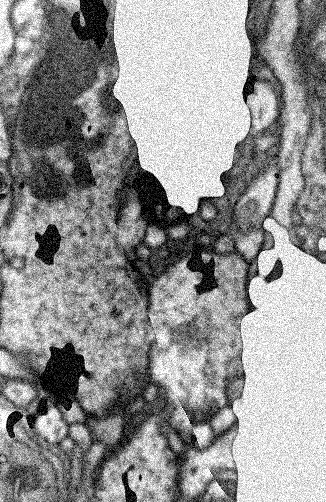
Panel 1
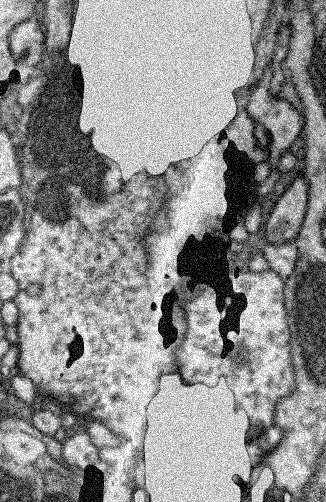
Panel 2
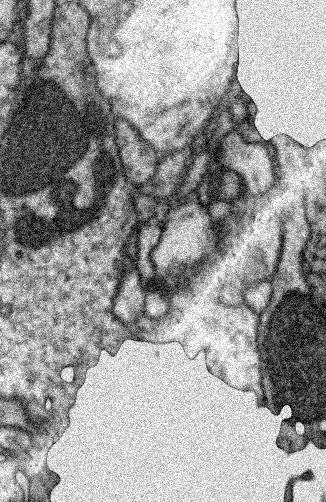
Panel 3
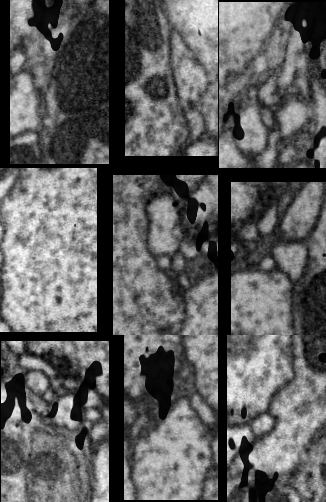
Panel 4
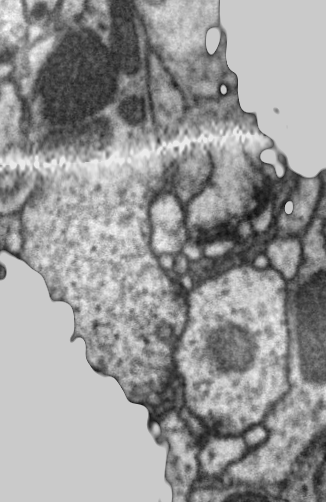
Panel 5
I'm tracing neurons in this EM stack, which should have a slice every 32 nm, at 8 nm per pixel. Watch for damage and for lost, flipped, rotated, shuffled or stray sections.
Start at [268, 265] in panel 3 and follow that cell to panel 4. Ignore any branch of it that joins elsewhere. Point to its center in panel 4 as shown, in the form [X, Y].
[300, 219]

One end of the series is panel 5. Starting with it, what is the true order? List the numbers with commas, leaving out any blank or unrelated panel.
5, 4, 2, 1, 3

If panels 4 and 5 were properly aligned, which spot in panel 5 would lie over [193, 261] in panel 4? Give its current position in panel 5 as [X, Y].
[196, 264]

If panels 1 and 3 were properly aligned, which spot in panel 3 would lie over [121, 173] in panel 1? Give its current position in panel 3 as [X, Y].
[118, 243]

